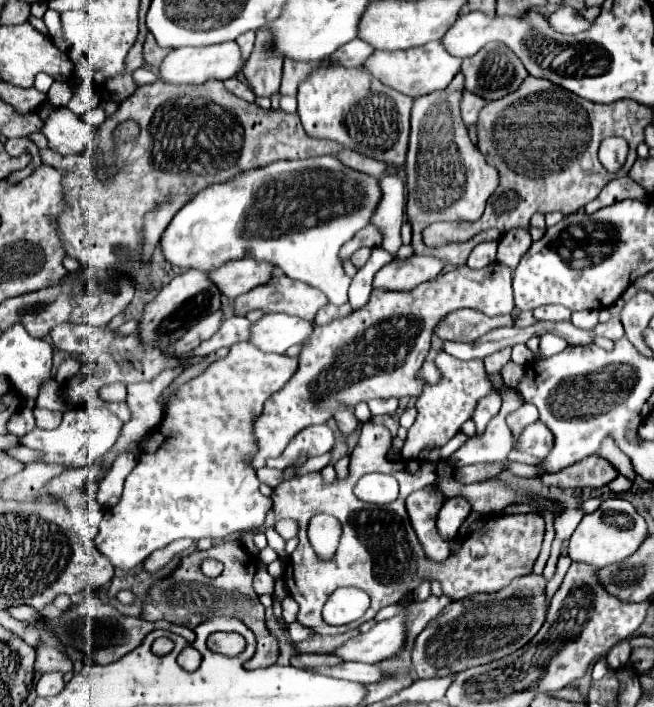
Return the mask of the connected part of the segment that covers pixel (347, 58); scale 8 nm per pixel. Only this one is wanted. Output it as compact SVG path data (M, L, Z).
M354 39L346 45L342 45L342 49L338 49L336 53L330 55L330 59L338 61L340 65L346 67L358 67L362 65L362 61L366 61L370 55L374 53L374 47L362 39Z

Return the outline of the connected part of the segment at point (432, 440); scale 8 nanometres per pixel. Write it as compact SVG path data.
M440 351L436 355L434 363L440 369L442 379L436 385L426 385L422 395L416 399L418 417L416 417L414 425L408 429L406 445L402 447L404 459L416 459L422 449L440 447L446 441L450 441L460 431L462 423L472 419L478 401L494 391L494 385L492 385L488 373L484 371L484 363L480 359L460 361L460 359L450 357L448 353Z

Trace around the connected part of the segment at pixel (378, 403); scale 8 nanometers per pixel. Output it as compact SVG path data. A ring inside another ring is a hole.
M370 399L368 407L372 411L372 415L378 413L394 413L398 409L398 399Z

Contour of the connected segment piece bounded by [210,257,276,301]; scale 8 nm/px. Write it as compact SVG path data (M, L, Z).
M244 257L238 261L230 261L220 269L210 271L210 279L214 281L214 285L218 285L222 295L232 301L238 295L244 295L250 289L270 281L274 269L276 269L274 263Z

